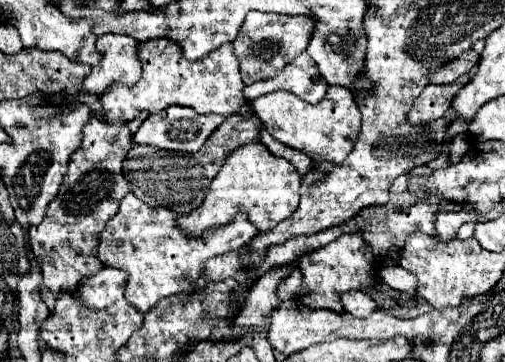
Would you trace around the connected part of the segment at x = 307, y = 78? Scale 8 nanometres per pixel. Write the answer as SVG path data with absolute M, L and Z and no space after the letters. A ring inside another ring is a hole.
M301 52L293 62L289 62L289 66L285 66L285 70L281 70L281 74L277 74L275 78L245 86L243 94L251 102L251 100L255 100L267 92L275 92L279 88L293 88L293 94L299 96L301 100L305 100L309 104L319 104L329 86L321 78L313 58L307 52Z

